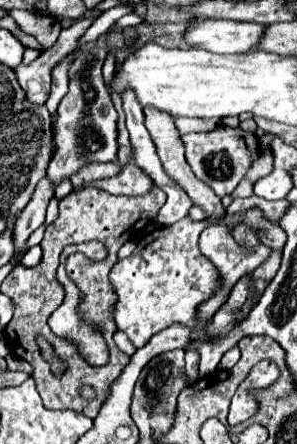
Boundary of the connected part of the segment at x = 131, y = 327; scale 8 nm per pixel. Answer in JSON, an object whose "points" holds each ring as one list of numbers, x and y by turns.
{"points":[[184,217,170,227,158,227,142,237,134,253,114,263,110,271,110,283,118,297,114,305,114,323,118,331,124,331,134,347,142,347,148,339,166,329,172,323,184,323,194,327,194,339,204,335,206,325,196,325,194,311,204,303,218,285,218,273,214,265,200,253,198,237,204,229,204,221,192,221]]}

